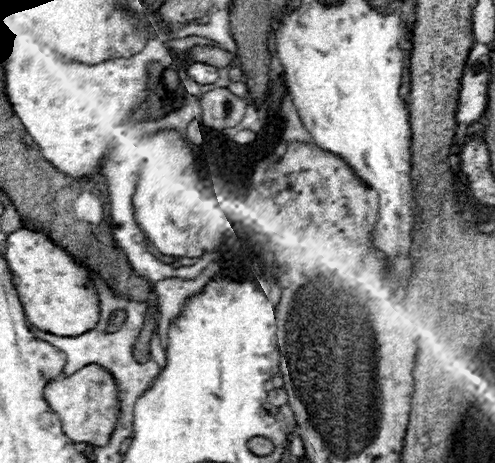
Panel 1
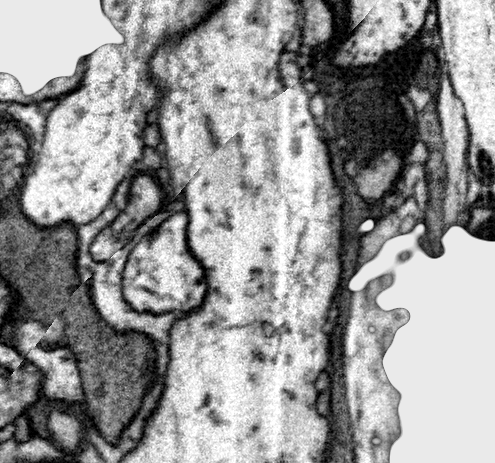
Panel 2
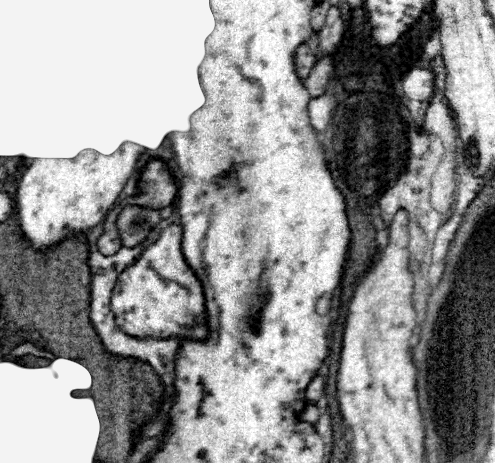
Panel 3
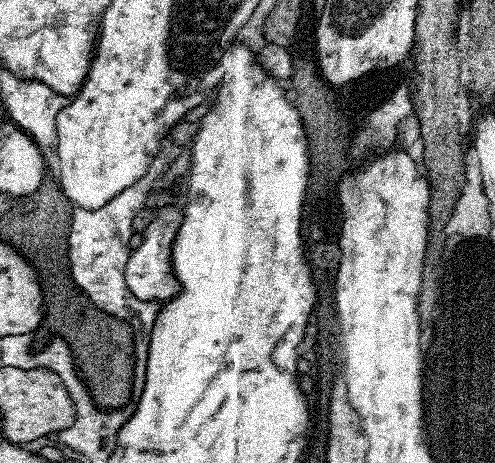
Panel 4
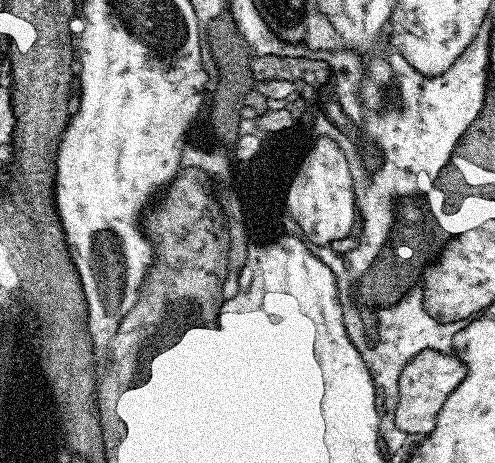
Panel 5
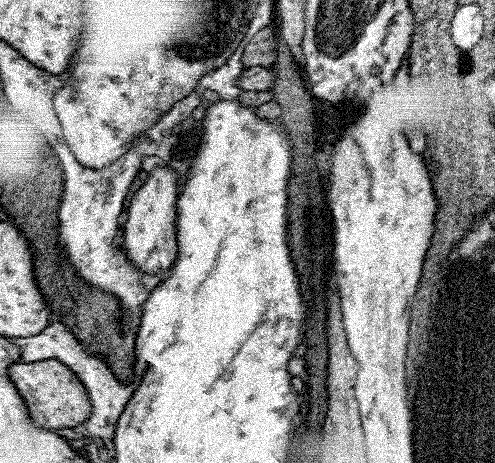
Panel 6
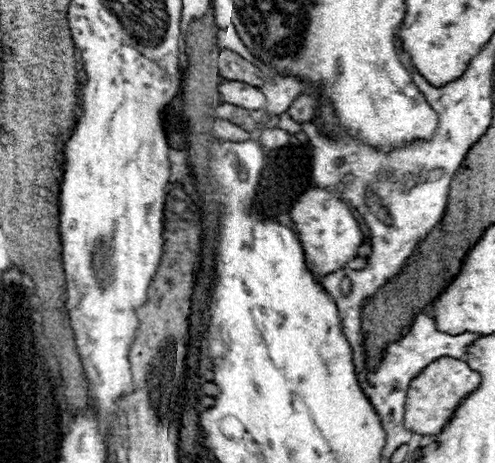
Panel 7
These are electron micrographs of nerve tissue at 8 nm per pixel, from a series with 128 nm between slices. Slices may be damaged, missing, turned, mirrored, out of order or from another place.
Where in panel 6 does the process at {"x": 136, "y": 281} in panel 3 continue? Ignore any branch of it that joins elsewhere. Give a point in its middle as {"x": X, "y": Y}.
{"x": 151, "y": 233}

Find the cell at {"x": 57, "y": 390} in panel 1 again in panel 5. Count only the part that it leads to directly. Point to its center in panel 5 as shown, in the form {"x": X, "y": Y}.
{"x": 423, "y": 384}

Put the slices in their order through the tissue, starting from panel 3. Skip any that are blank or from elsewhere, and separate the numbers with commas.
3, 2, 4, 6, 7, 5, 1

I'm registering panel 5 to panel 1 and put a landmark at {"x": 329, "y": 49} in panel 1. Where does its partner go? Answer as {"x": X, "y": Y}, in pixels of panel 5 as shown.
{"x": 168, "y": 74}

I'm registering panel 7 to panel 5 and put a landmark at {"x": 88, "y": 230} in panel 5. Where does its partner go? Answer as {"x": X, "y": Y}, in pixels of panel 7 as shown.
{"x": 85, "y": 221}

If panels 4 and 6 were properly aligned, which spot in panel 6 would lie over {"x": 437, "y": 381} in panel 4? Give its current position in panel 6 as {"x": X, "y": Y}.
{"x": 423, "y": 394}

